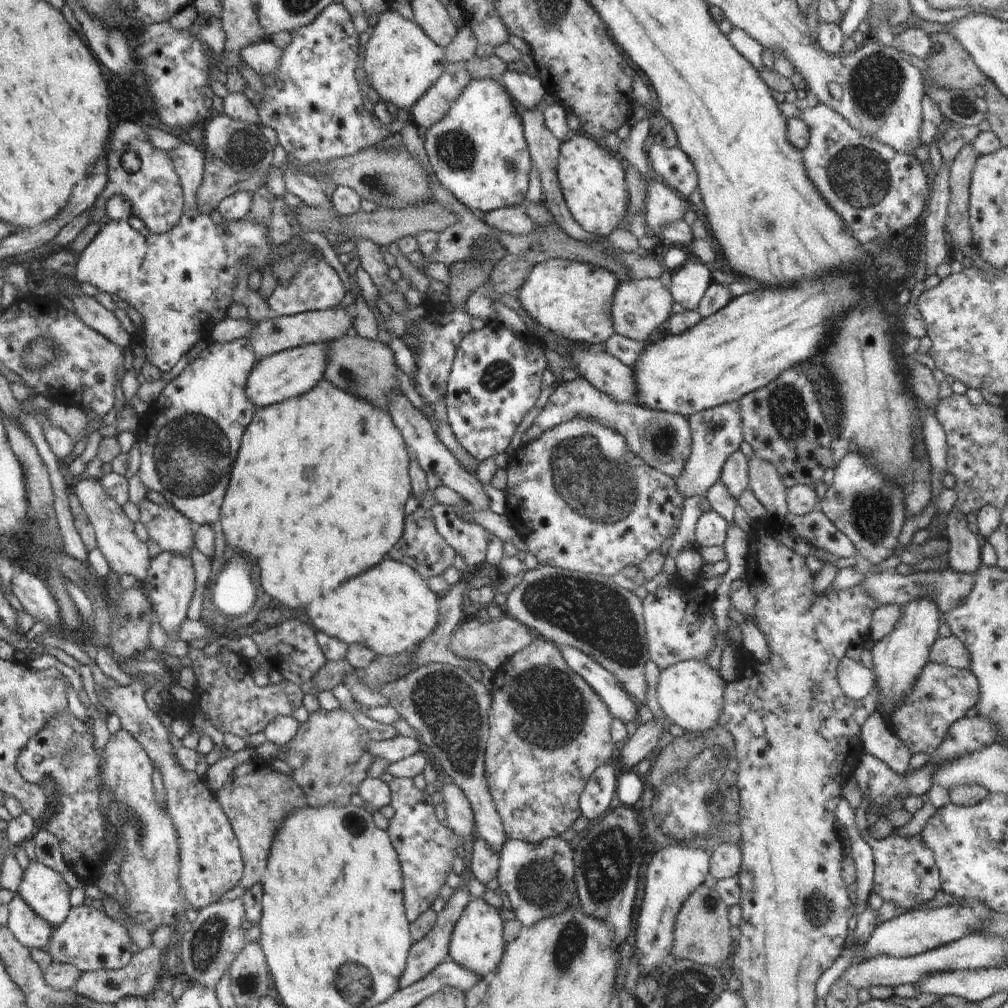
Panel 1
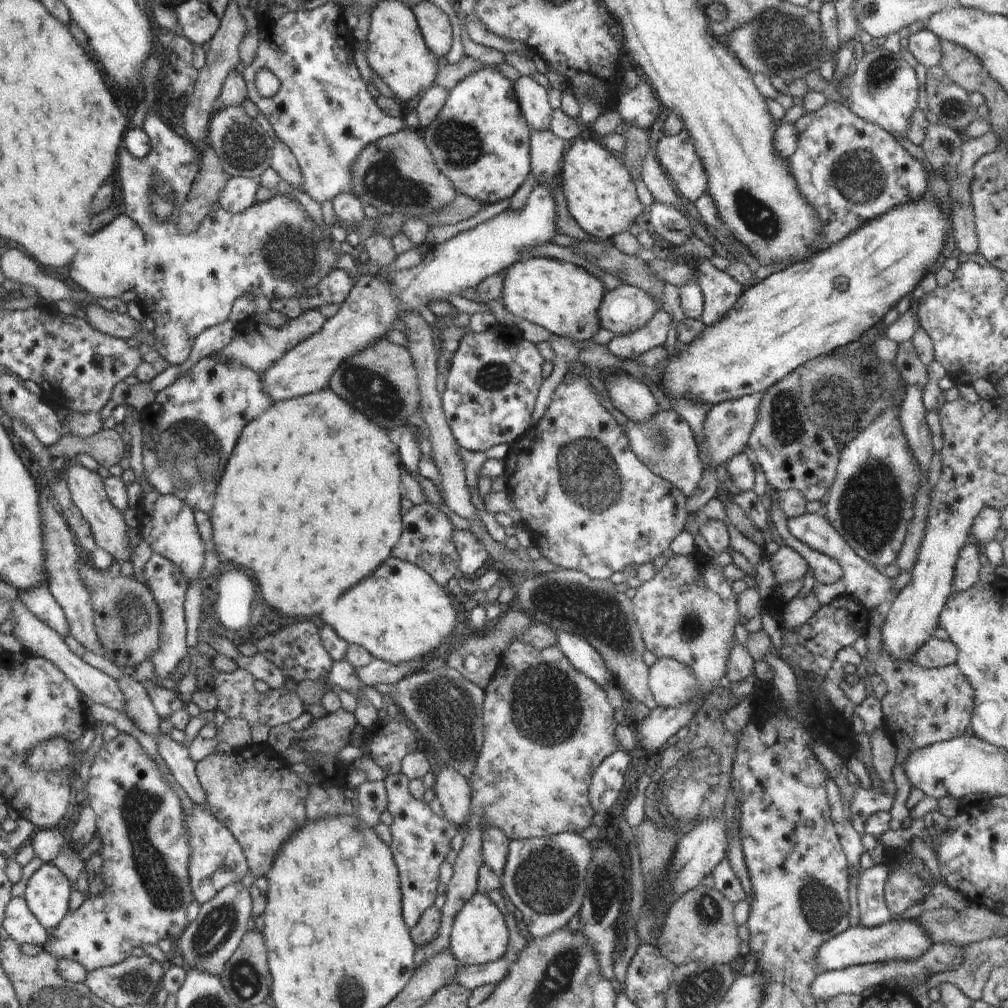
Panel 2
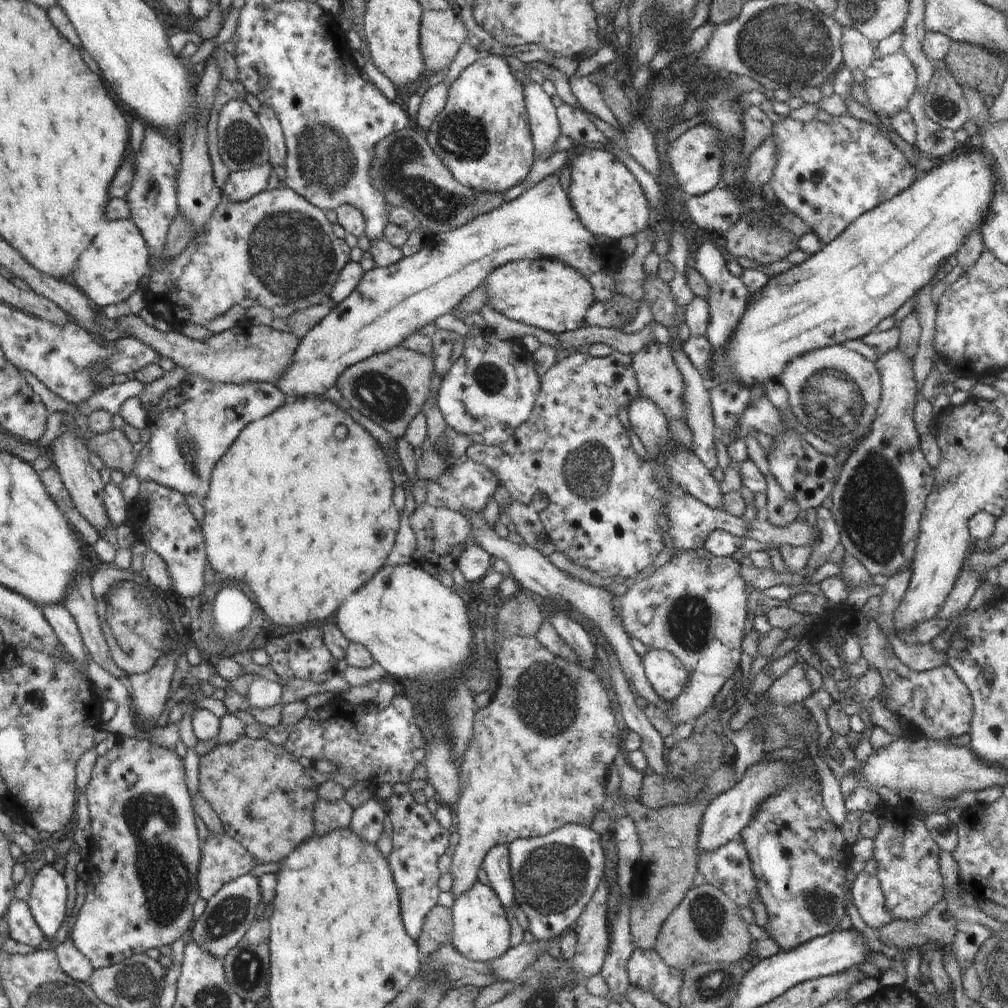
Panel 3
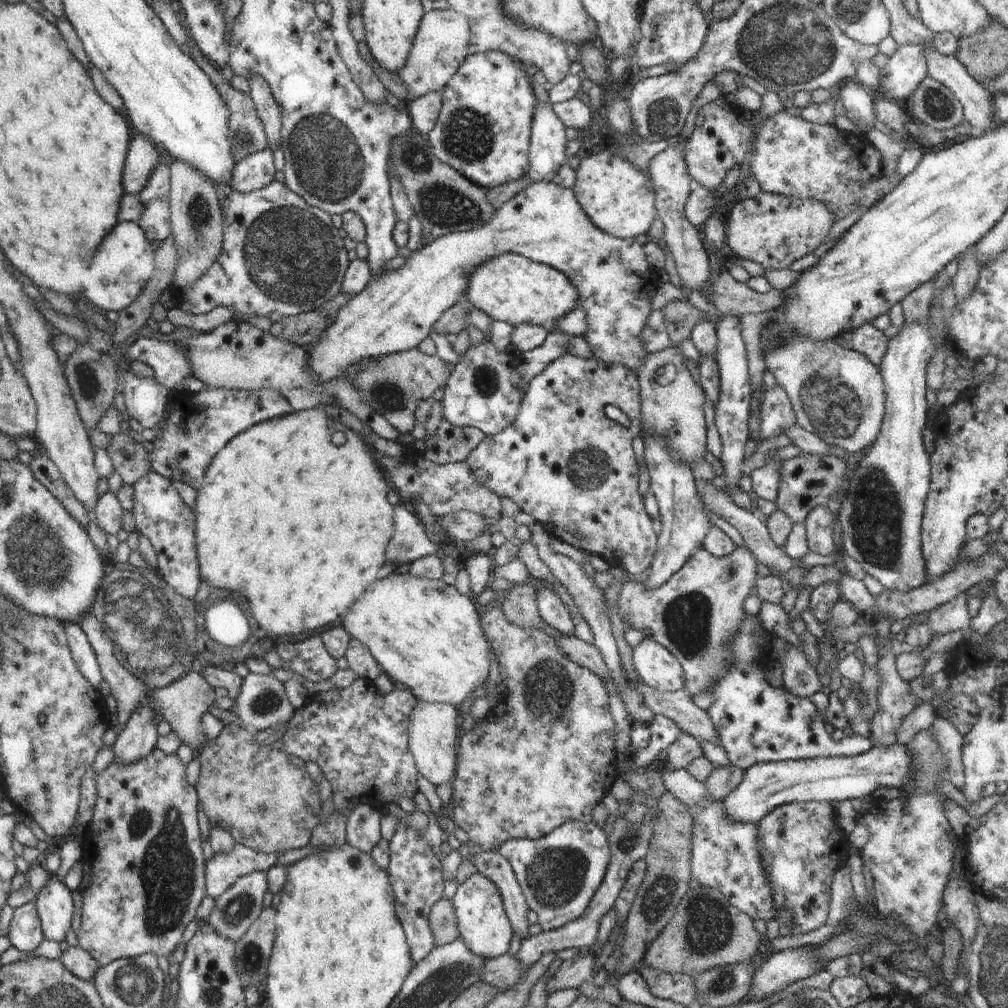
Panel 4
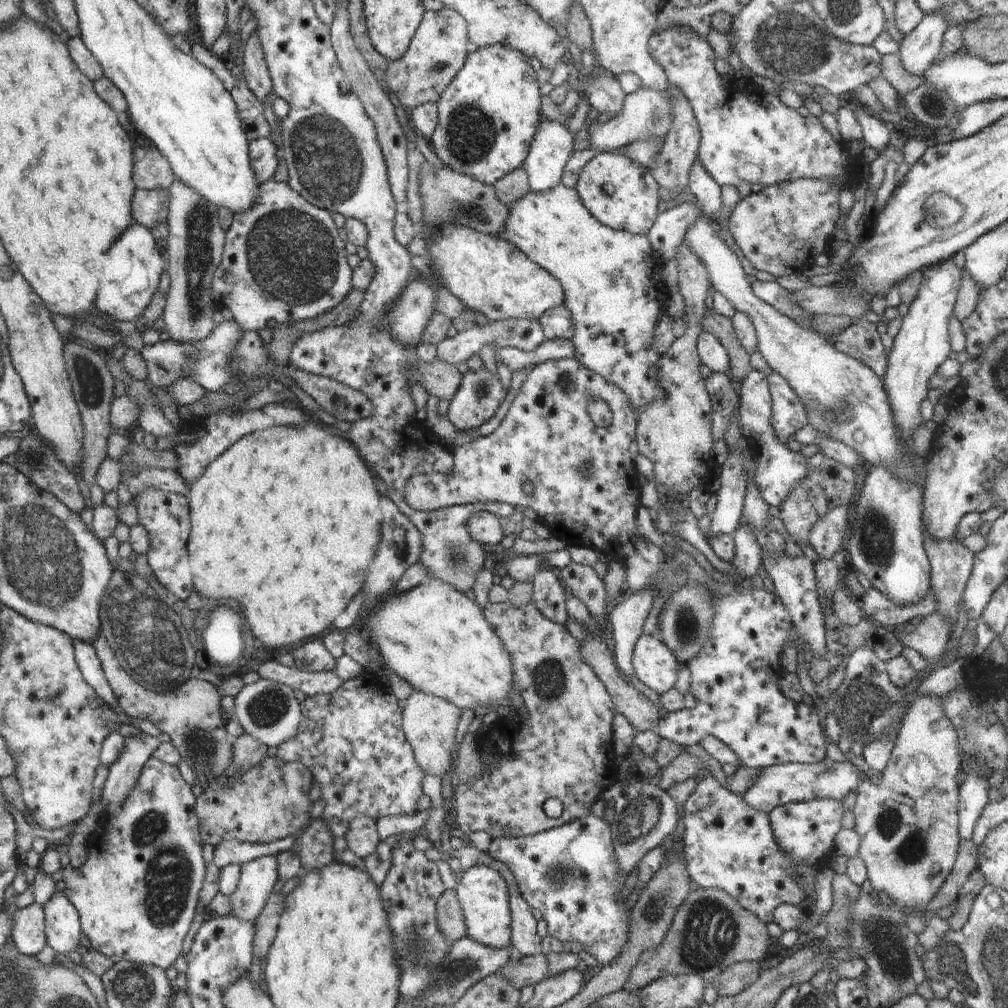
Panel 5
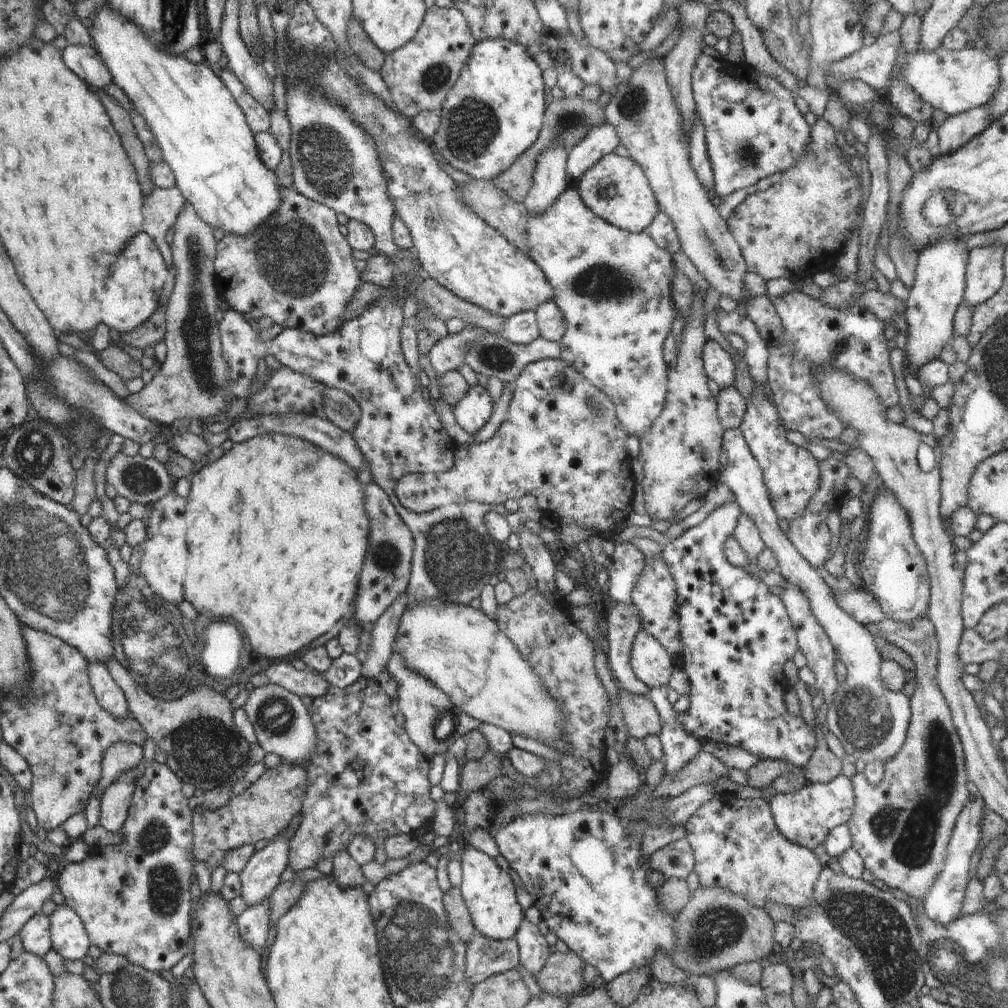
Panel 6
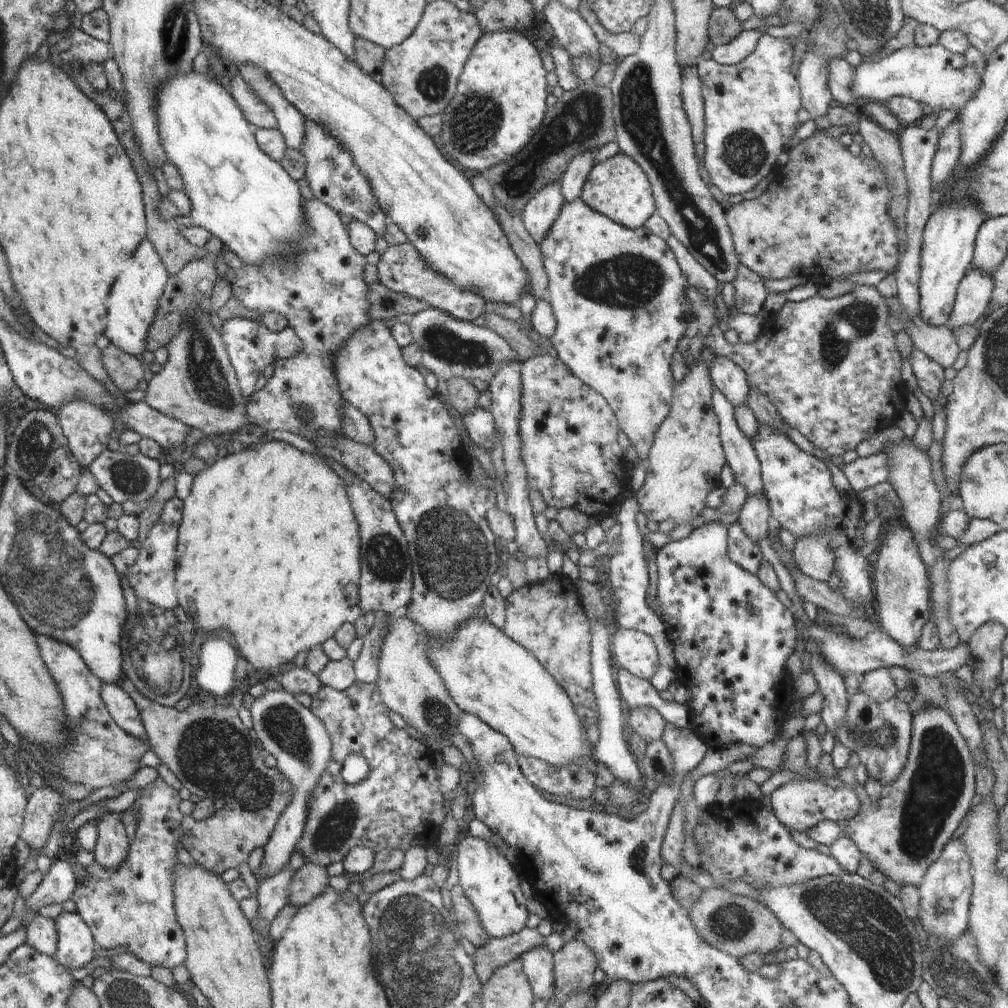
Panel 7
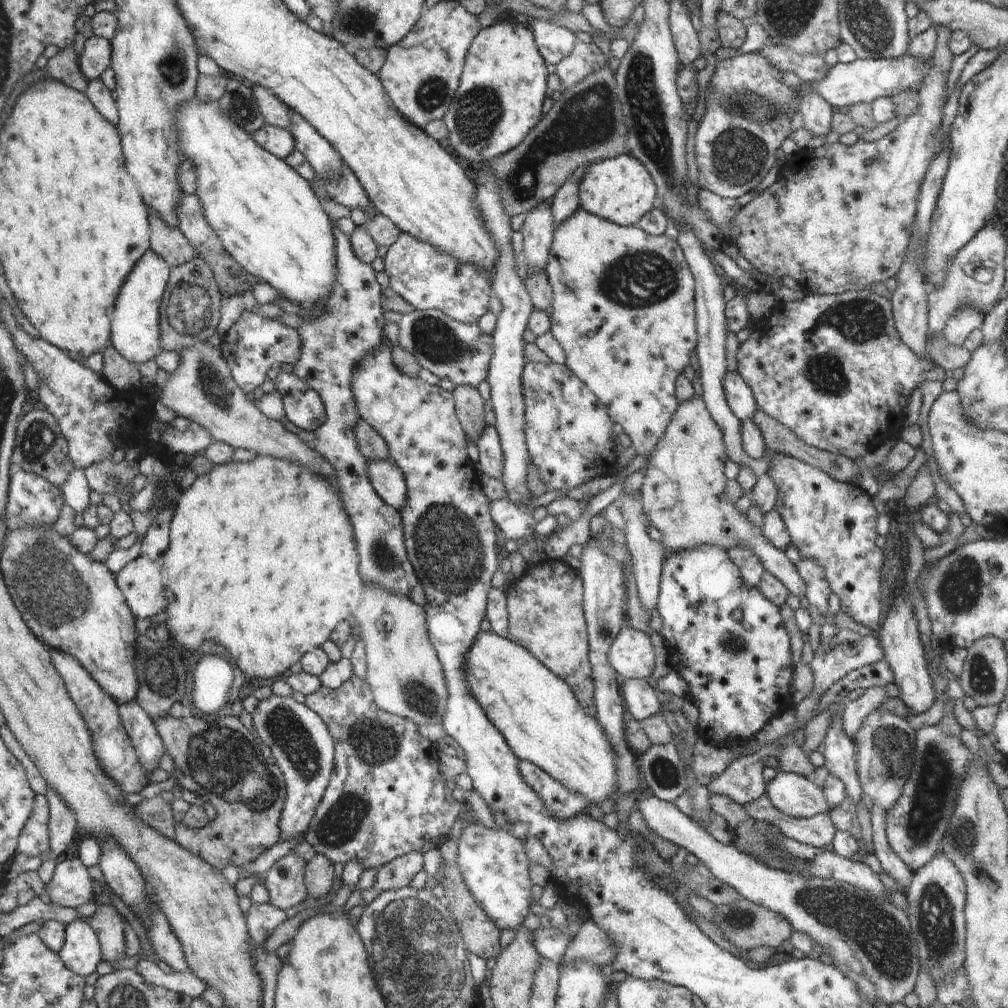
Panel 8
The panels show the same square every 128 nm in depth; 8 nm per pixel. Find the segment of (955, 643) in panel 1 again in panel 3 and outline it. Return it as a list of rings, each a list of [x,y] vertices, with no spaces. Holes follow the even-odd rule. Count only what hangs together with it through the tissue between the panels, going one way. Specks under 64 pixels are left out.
[[[897,636],[890,638],[893,654],[910,671],[924,672],[947,665],[948,658],[944,652],[934,650],[930,644],[908,645]]]

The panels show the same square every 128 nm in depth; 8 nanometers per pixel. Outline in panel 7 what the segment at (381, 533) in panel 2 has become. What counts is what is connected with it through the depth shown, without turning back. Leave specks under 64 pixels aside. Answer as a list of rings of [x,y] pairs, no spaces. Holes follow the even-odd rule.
[[[270,439],[254,445],[253,448],[236,448],[232,454],[226,455],[207,466],[202,472],[193,476],[193,484],[189,495],[183,500],[183,515],[177,536],[177,560],[175,574],[175,589],[178,604],[192,618],[192,624],[202,630],[226,628],[234,634],[240,652],[244,654],[249,666],[256,669],[265,668],[272,673],[279,666],[294,660],[298,652],[311,649],[332,639],[339,626],[344,623],[354,625],[362,615],[359,607],[359,580],[361,573],[359,524],[352,510],[345,482],[342,480],[322,457],[305,453],[296,449],[288,442]]]

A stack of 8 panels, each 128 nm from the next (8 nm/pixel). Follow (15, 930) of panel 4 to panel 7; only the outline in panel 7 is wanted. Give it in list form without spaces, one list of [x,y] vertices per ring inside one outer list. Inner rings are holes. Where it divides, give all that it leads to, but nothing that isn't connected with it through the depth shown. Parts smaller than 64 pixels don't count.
[[[35,915],[26,929],[26,945],[38,952],[54,957],[57,951],[57,932],[55,920],[42,915]]]

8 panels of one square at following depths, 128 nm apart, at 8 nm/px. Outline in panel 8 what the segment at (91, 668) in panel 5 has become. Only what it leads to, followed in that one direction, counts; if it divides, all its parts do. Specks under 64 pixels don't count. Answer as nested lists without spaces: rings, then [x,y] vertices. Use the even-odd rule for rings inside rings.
[[[135,700],[118,703],[117,711],[126,734],[131,738],[136,756],[149,778],[150,773],[159,767],[160,757],[165,753],[153,720]]]

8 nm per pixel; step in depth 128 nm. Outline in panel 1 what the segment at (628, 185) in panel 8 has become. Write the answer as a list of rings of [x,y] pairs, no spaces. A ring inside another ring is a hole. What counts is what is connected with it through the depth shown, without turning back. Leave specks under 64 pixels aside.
[[[582,134],[562,141],[556,173],[568,212],[586,232],[606,238],[610,232],[624,225],[628,216],[625,173],[620,162],[608,150]]]

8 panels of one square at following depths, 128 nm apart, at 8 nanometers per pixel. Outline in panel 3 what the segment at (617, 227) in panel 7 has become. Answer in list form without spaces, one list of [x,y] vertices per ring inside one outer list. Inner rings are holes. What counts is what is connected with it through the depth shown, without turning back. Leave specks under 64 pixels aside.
[[[548,176],[533,188],[526,189],[515,200],[502,204],[490,213],[476,216],[462,227],[438,235],[428,235],[422,250],[417,254],[404,257],[397,264],[383,268],[374,267],[366,272],[357,288],[344,301],[336,304],[331,312],[301,339],[298,349],[293,352],[290,365],[276,378],[274,385],[286,399],[324,395],[336,385],[337,377],[346,368],[401,345],[402,340],[418,333],[425,325],[451,313],[466,296],[483,285],[494,270],[513,261],[542,258],[562,262],[588,280],[596,302],[612,302],[616,296],[620,296],[614,276],[623,273],[622,266],[626,256],[619,246],[607,244],[582,224],[566,193],[557,176]]]

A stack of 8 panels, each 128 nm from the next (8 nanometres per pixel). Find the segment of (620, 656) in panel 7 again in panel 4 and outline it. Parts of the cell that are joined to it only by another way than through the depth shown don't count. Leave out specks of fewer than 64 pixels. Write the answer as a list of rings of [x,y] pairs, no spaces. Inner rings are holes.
[[[646,638],[633,650],[634,668],[643,683],[661,692],[685,689],[682,666],[660,644]]]

